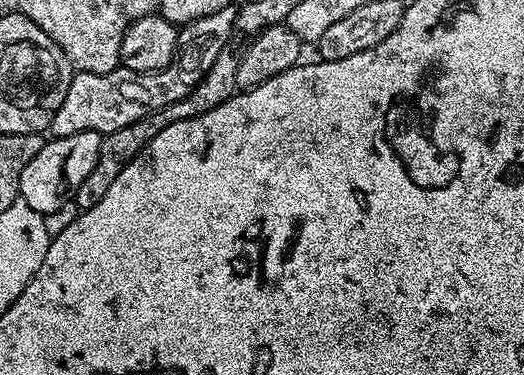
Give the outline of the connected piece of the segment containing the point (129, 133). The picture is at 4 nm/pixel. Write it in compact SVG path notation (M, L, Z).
M230 50L222 51L217 57L217 61L213 61L207 76L189 92L186 99L173 101L173 105L169 105L165 109L157 109L151 115L141 117L141 121L133 121L133 125L125 125L125 129L117 129L113 133L103 136L97 165L93 165L93 173L89 173L89 177L85 177L85 181L81 181L81 185L75 190L73 196L80 211L93 209L93 205L97 205L97 201L101 201L101 197L105 197L109 185L113 185L113 181L117 181L117 173L121 173L121 169L125 169L125 165L129 165L129 161L133 161L133 157L137 157L141 153L141 149L145 149L147 142L153 137L157 137L157 133L161 133L161 129L165 129L177 121L192 119L201 113L209 113L209 109L217 109L217 105L229 101L231 96L236 94L239 55L231 54Z

